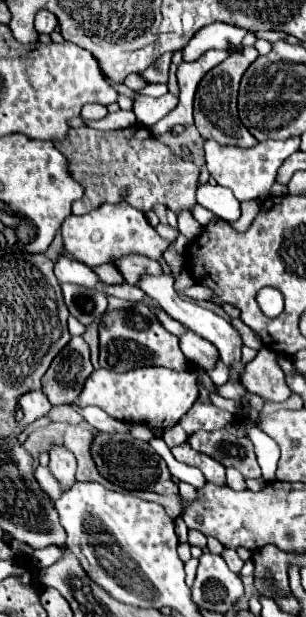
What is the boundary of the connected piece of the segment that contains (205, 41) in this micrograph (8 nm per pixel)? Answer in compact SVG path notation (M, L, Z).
M212 22L210 26L200 28L194 38L186 44L184 48L184 60L196 60L200 58L204 52L208 50L236 50L242 46L244 36L248 34L248 30L234 26L234 24L226 24L226 22Z

